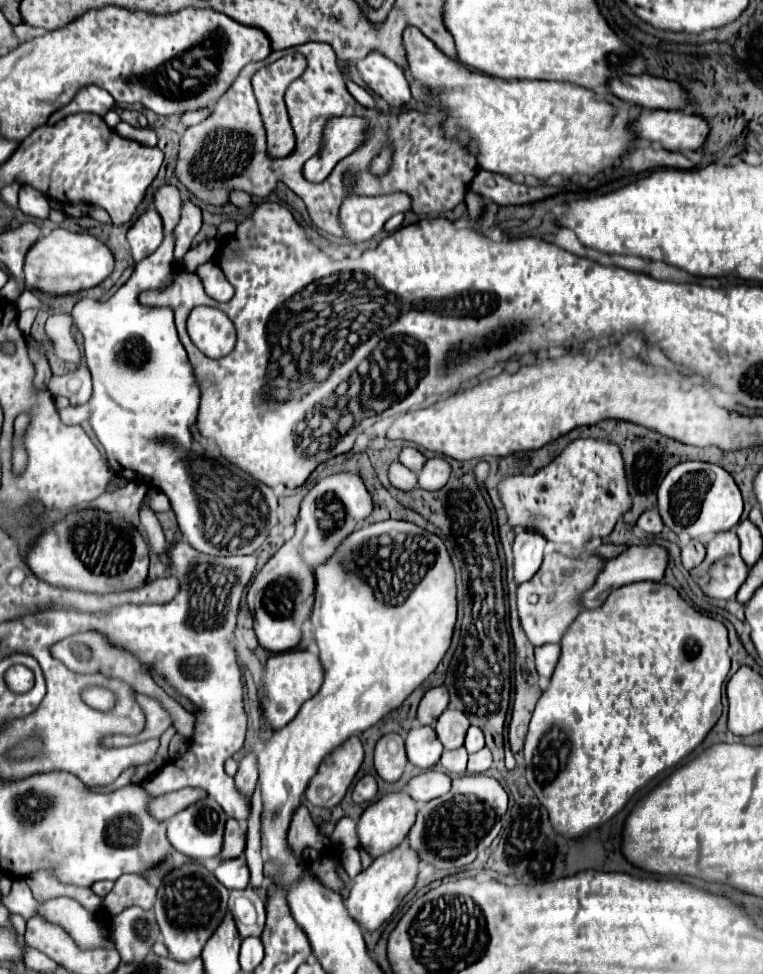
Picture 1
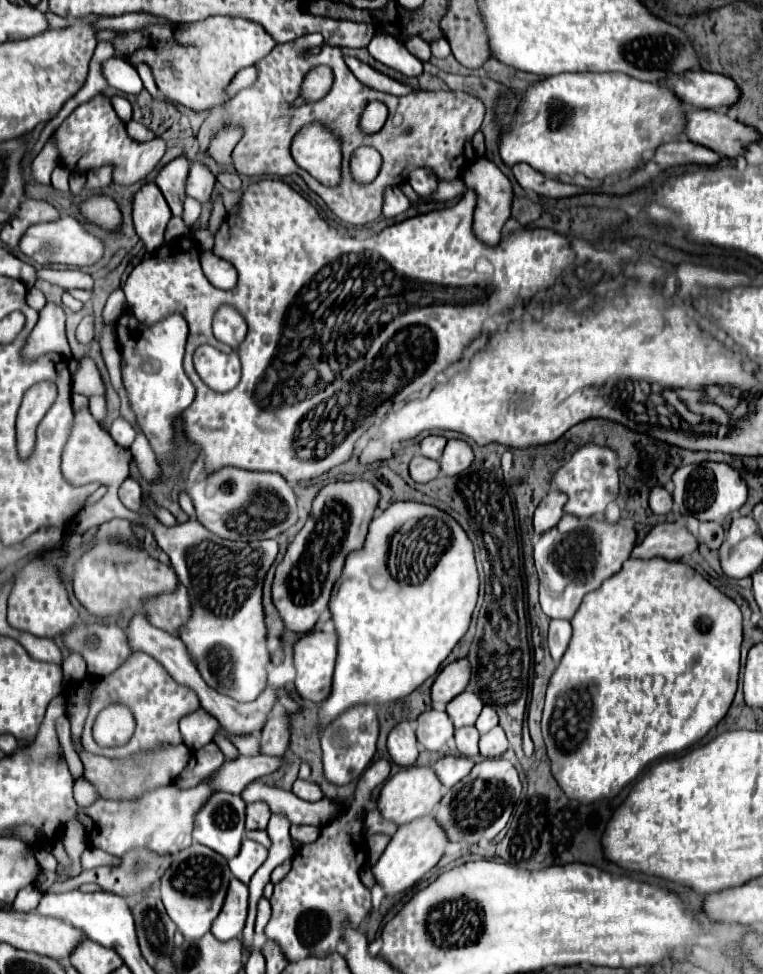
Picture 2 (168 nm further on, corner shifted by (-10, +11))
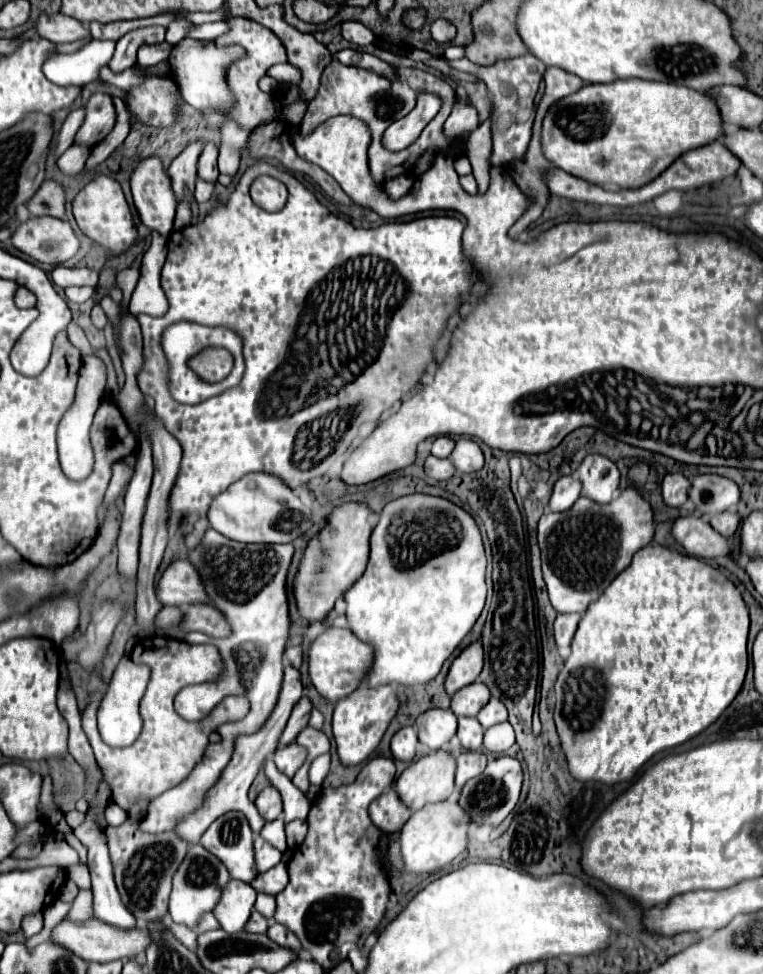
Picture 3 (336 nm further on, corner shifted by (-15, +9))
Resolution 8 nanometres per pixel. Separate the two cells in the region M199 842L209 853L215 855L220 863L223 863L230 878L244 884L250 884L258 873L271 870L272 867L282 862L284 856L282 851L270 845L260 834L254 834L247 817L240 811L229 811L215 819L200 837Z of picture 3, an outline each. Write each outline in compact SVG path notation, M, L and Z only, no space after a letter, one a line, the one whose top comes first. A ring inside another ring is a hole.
M229 811L215 819L200 837L202 844L209 853L215 855L227 869L230 878L250 884L257 877L256 859L254 851L254 831L249 826L247 817L240 811Z
M254 834L254 851L258 873L265 873L282 862L284 853L270 845L260 834Z

